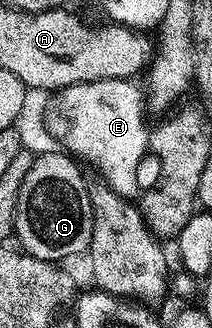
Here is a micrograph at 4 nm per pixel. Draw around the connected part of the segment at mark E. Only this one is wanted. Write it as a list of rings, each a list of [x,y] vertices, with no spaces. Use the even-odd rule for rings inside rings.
[[[110,79],[109,81],[89,81],[63,87],[50,96],[47,103],[47,131],[59,143],[65,143],[74,154],[82,153],[90,157],[101,171],[104,182],[121,197],[134,200],[140,194],[139,166],[149,155],[149,122],[143,112],[143,95],[138,82],[130,79]]]

